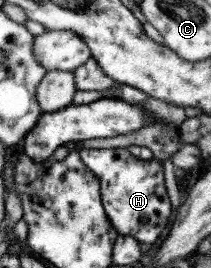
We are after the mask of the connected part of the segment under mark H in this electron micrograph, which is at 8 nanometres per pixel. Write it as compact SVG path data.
M78 148L77 152L81 163L99 181L100 201L104 213L109 219L110 225L118 235L131 236L143 247L147 248L159 238L163 228L167 226L167 220L171 216L171 205L164 186L165 170L162 169L157 159L141 160L131 155L126 148L89 149Z

